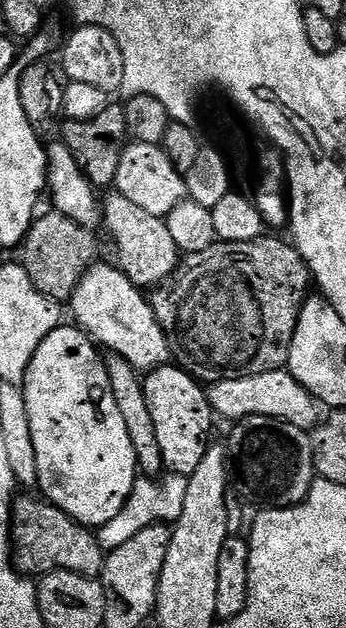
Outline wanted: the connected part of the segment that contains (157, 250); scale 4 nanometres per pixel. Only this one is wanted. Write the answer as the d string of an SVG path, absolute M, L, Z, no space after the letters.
M117 191L108 192L107 195L101 201L101 221L104 226L107 224L115 240L115 253L119 256L117 268L137 286L159 286L179 266L181 260L177 243L173 243L173 235L169 235L166 220L149 215L149 211L141 211L137 203L125 199L125 195Z

